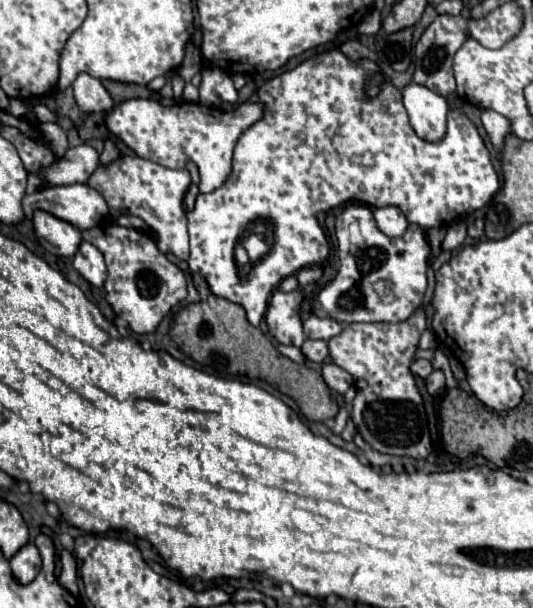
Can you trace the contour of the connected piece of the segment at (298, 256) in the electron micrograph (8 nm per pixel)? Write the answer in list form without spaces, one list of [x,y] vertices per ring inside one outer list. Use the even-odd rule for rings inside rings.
[[[333,49],[333,51],[325,51],[325,53],[319,53],[307,61],[303,61],[301,65],[297,65],[295,69],[291,71],[285,71],[273,79],[269,79],[267,83],[263,83],[259,89],[257,89],[257,97],[259,97],[259,103],[263,105],[263,117],[253,123],[237,141],[235,145],[235,155],[233,155],[233,169],[231,169],[231,175],[227,177],[227,181],[207,193],[207,195],[201,195],[196,198],[195,209],[187,213],[188,220],[188,234],[189,241],[191,241],[191,255],[187,259],[189,263],[189,269],[193,273],[201,273],[205,279],[207,279],[207,285],[211,289],[213,295],[217,297],[223,297],[223,299],[229,299],[237,305],[241,305],[245,311],[247,311],[247,319],[251,325],[259,327],[265,311],[267,311],[267,301],[269,301],[269,295],[271,291],[275,291],[275,287],[289,275],[295,275],[299,273],[303,267],[311,267],[311,265],[321,265],[329,259],[329,243],[327,243],[327,237],[319,227],[317,223],[317,213],[323,211],[323,209],[333,209],[333,207],[339,207],[343,203],[363,203],[363,205],[369,205],[369,207],[387,207],[387,205],[393,205],[393,207],[399,207],[403,211],[403,215],[407,217],[409,223],[417,223],[421,225],[423,229],[431,229],[431,227],[449,227],[455,219],[459,219],[461,215],[465,213],[471,213],[471,211],[477,211],[481,209],[493,195],[495,191],[499,189],[499,177],[491,165],[491,155],[481,139],[481,135],[477,133],[475,125],[461,113],[461,111],[449,111],[447,115],[447,133],[441,141],[435,141],[435,143],[429,143],[421,137],[417,137],[417,133],[413,131],[413,127],[409,125],[407,121],[407,111],[401,103],[401,91],[391,83],[391,79],[387,79],[383,73],[383,81],[379,85],[379,93],[375,97],[371,97],[367,93],[367,79],[381,73],[379,65],[375,61],[369,61],[369,59],[359,59],[359,61],[353,61],[349,59],[347,55],[343,55],[339,49]],[[255,219],[269,219],[273,223],[273,227],[277,227],[277,233],[275,233],[275,239],[273,239],[273,247],[271,251],[261,257],[259,261],[255,261],[247,271],[243,271],[235,259],[235,247],[237,247],[237,241],[241,237],[241,233],[245,231],[245,227],[249,225],[249,221],[255,221]]]

